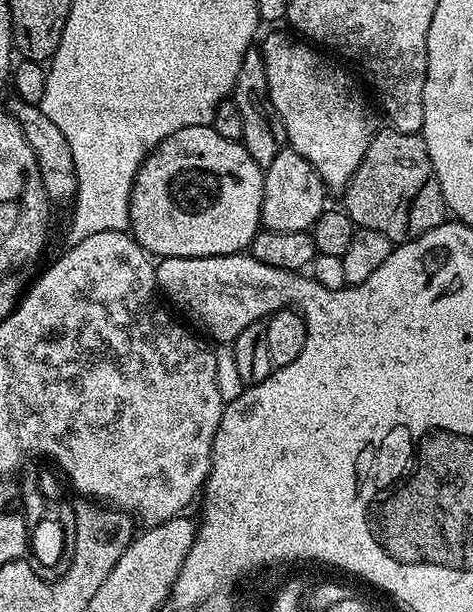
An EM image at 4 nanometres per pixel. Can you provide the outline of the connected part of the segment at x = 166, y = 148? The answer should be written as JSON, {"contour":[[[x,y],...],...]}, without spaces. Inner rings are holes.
{"contour":[[[195,126],[194,128],[182,128],[157,146],[148,159],[138,168],[136,178],[132,182],[132,191],[130,192],[130,216],[128,224],[130,233],[136,239],[136,243],[143,250],[147,250],[149,255],[161,258],[209,258],[219,254],[238,254],[247,251],[252,245],[254,236],[262,228],[260,225],[260,213],[264,203],[264,170],[254,160],[244,147],[243,142],[226,140],[226,136],[218,136],[218,132],[213,126]]]}

